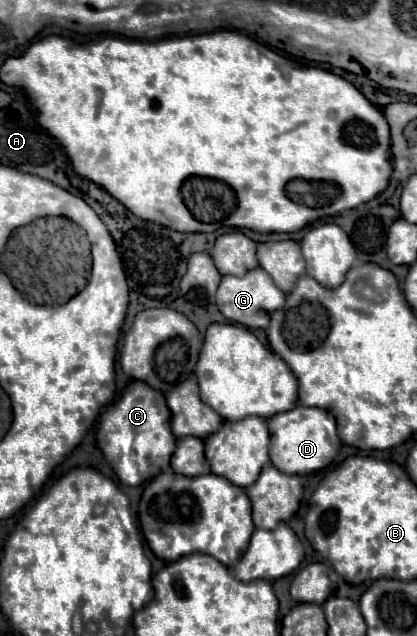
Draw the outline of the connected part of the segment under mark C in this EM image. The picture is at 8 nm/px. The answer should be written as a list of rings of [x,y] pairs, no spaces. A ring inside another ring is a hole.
[[[131,382],[119,402],[109,406],[99,420],[97,444],[117,478],[127,486],[139,486],[169,466],[175,450],[175,436],[169,426],[169,408],[165,396],[147,382]],[[135,444],[135,446],[133,446]]]

